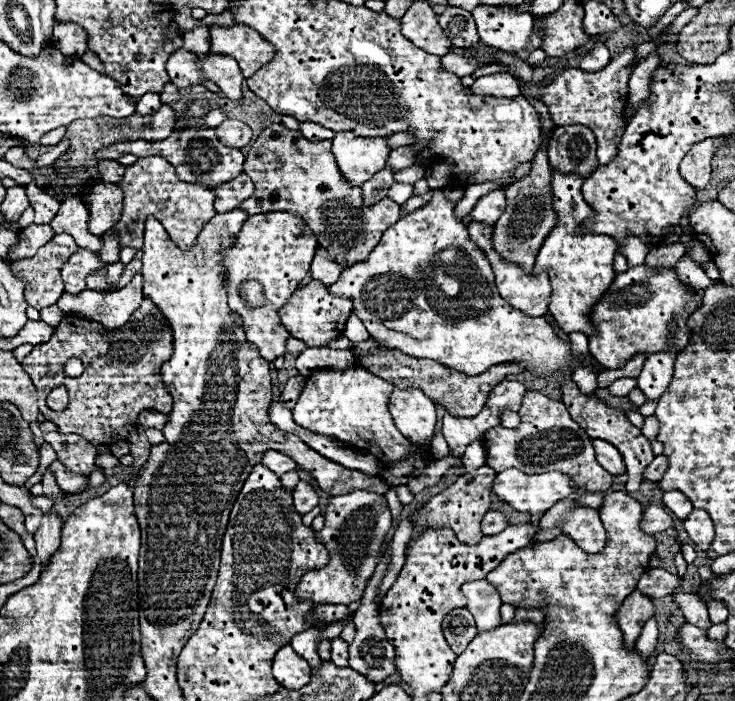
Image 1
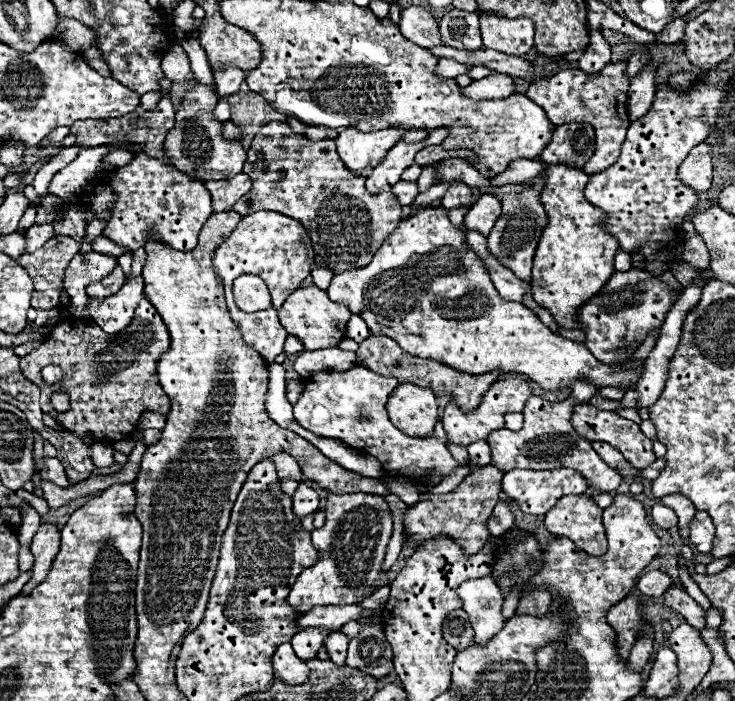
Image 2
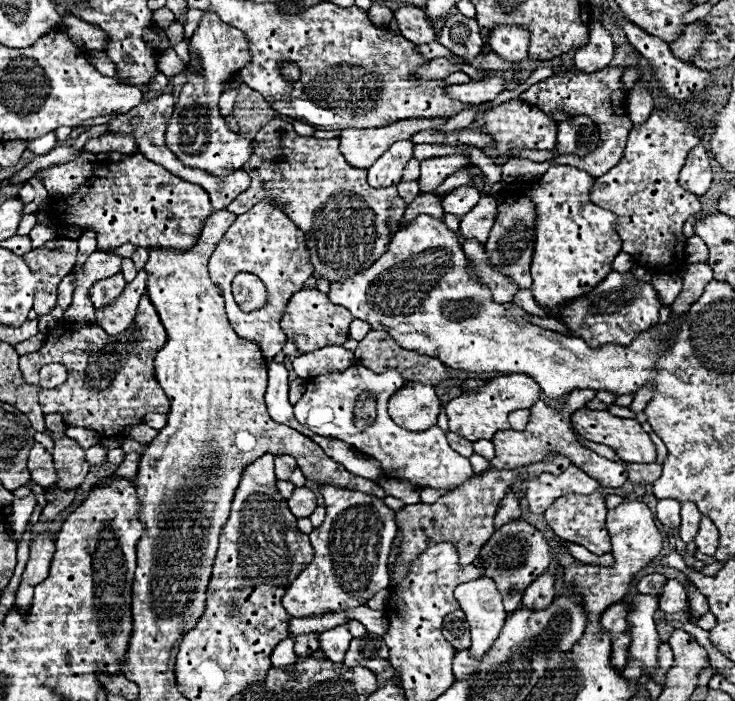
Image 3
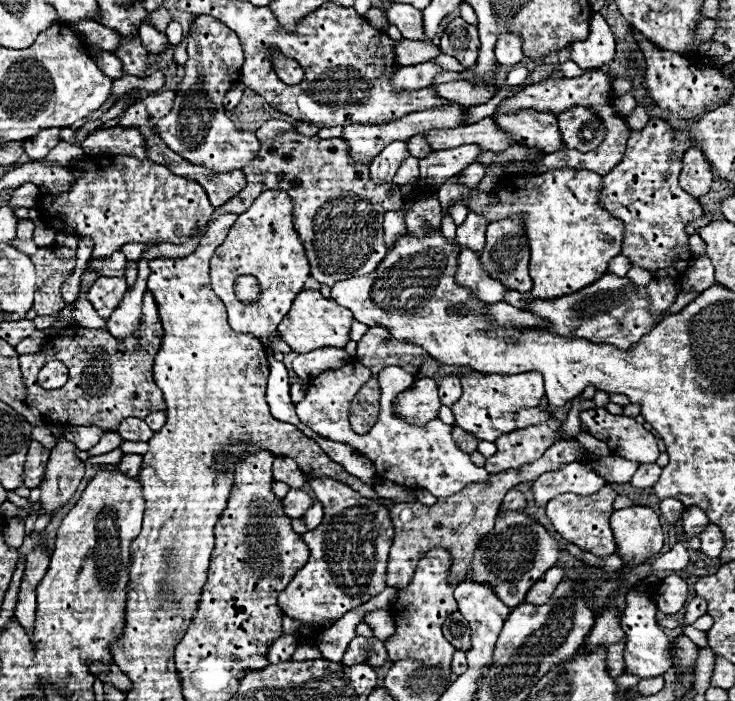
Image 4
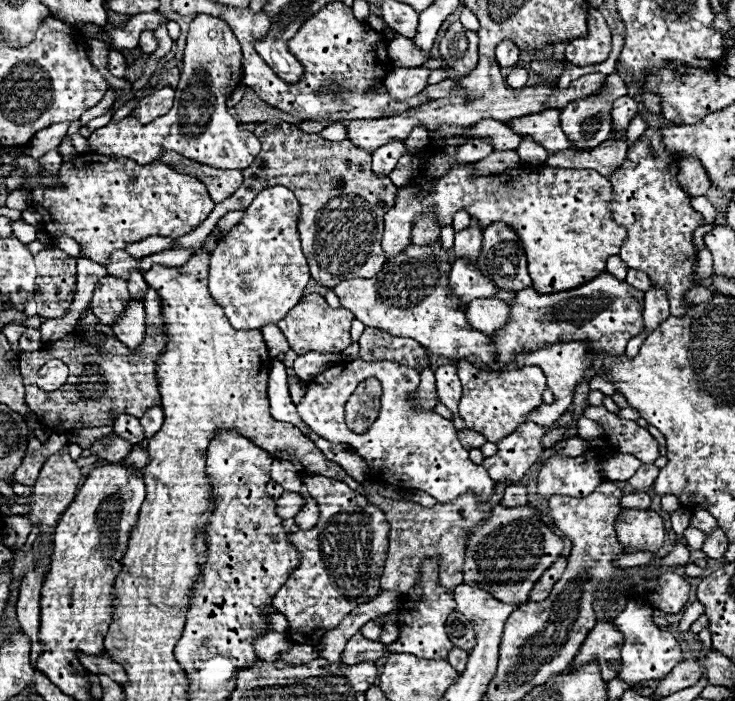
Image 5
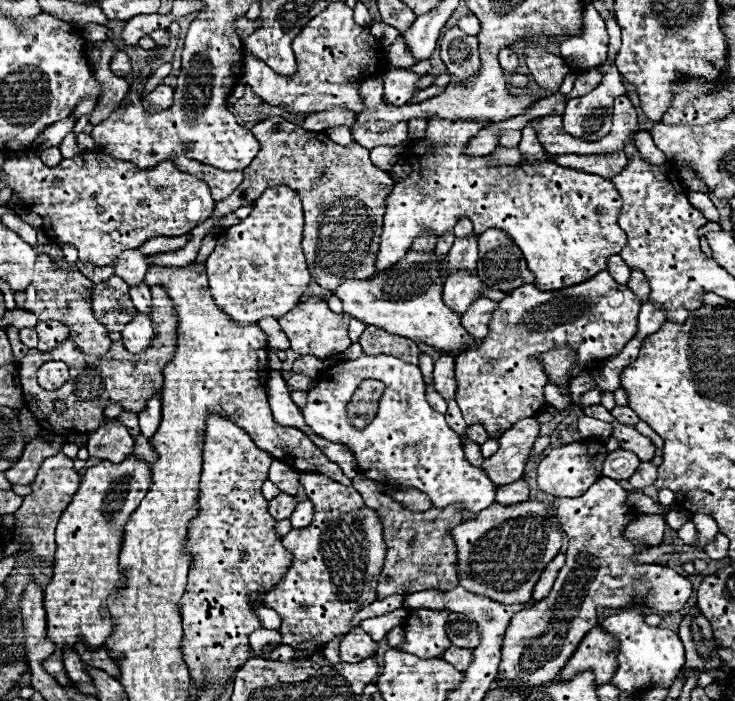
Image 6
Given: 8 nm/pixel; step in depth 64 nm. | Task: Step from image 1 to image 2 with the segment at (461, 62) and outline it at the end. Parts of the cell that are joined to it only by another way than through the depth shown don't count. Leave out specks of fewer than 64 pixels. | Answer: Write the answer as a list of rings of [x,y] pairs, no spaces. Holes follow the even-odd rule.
[[[438,58],[438,64],[436,64],[434,72],[440,74],[440,76],[444,76],[444,78],[454,78],[454,76],[466,74],[468,68],[470,68],[468,64],[460,64],[454,58]]]

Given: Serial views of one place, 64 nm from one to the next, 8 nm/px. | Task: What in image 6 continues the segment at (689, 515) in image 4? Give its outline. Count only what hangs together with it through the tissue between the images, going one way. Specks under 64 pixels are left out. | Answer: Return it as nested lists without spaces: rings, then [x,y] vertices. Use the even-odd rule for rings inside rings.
[[[708,514],[692,516],[692,520],[694,520],[694,524],[696,524],[696,532],[698,532],[698,538],[696,538],[696,542],[692,544],[692,548],[696,548],[696,550],[704,550],[706,542],[712,542],[714,534],[718,534],[718,526],[716,526],[714,518],[708,516]]]

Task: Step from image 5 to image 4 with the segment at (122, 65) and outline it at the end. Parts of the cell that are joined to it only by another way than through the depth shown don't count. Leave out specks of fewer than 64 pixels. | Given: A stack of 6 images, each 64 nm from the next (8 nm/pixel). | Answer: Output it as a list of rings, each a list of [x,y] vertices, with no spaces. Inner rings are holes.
[[[102,52],[100,56],[96,56],[96,64],[110,78],[120,78],[122,76],[122,62],[116,58],[114,52]]]

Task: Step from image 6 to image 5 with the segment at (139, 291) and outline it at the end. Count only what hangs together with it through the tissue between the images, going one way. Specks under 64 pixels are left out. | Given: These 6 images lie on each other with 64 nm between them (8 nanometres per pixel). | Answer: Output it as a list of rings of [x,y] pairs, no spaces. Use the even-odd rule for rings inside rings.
[[[134,272],[130,278],[132,278],[132,280],[128,280],[128,290],[130,290],[130,296],[132,296],[134,300],[144,302],[144,296],[146,296],[148,284],[144,282],[144,278],[142,278],[138,272]]]

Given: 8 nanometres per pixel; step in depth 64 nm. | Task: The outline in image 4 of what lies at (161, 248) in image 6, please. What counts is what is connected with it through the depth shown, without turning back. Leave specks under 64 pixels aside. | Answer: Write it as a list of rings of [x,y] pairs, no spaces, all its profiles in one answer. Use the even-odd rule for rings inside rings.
[[[132,242],[132,244],[122,246],[122,252],[126,254],[128,260],[138,260],[150,246],[158,246],[158,242],[150,242],[150,244],[136,244],[136,242]]]

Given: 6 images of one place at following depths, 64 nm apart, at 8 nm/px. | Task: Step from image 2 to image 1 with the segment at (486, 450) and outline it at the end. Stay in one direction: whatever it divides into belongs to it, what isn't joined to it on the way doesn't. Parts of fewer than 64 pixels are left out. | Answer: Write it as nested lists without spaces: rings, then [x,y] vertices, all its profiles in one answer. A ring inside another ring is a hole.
[[[472,442],[472,446],[468,446],[464,456],[462,456],[462,466],[466,470],[476,470],[476,468],[486,464],[486,456],[488,454],[486,454],[484,444],[482,442]]]

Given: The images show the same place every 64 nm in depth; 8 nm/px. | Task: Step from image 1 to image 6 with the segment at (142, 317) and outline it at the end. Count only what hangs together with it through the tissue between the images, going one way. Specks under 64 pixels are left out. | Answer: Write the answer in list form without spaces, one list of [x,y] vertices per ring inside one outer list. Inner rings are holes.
[[[152,286],[152,322],[156,326],[156,338],[154,344],[140,354],[130,354],[124,346],[120,346],[120,342],[114,342],[110,346],[110,352],[106,352],[102,358],[98,356],[88,356],[84,352],[80,352],[74,342],[64,342],[60,344],[56,350],[52,352],[38,352],[36,348],[32,348],[20,364],[20,380],[22,380],[22,390],[24,390],[24,400],[28,410],[34,414],[36,422],[42,426],[42,430],[48,430],[52,434],[66,434],[68,430],[74,432],[92,432],[100,426],[102,422],[102,414],[104,408],[110,404],[122,404],[124,410],[128,412],[140,412],[146,406],[146,400],[156,394],[162,388],[164,376],[162,376],[162,368],[170,362],[174,348],[176,348],[176,326],[178,326],[178,318],[176,318],[176,310],[172,306],[172,300],[168,298],[166,290],[162,286]],[[50,360],[62,360],[68,364],[70,368],[70,378],[68,382],[60,388],[60,390],[44,390],[38,382],[36,382],[36,372],[44,362]],[[54,400],[64,400],[66,402],[66,412],[64,414],[56,414],[54,412]]]

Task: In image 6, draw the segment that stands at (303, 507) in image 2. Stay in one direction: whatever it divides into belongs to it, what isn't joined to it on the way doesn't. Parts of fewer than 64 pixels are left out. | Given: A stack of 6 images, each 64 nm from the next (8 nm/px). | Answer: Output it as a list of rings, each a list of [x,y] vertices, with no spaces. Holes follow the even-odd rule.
[[[278,494],[276,498],[272,498],[268,502],[268,512],[276,520],[290,518],[290,514],[292,514],[294,508],[296,508],[296,500],[294,500],[294,496],[288,496],[288,494]]]

